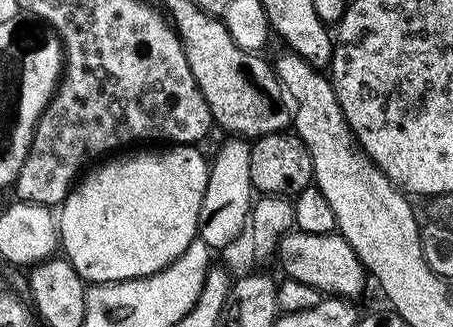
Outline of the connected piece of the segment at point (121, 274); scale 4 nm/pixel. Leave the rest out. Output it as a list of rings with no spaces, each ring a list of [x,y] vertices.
[[[172,144],[156,149],[156,153],[127,151],[119,155],[124,157],[96,164],[78,178],[58,210],[62,252],[84,282],[152,277],[174,263],[196,240],[208,158],[203,158],[195,145]]]

